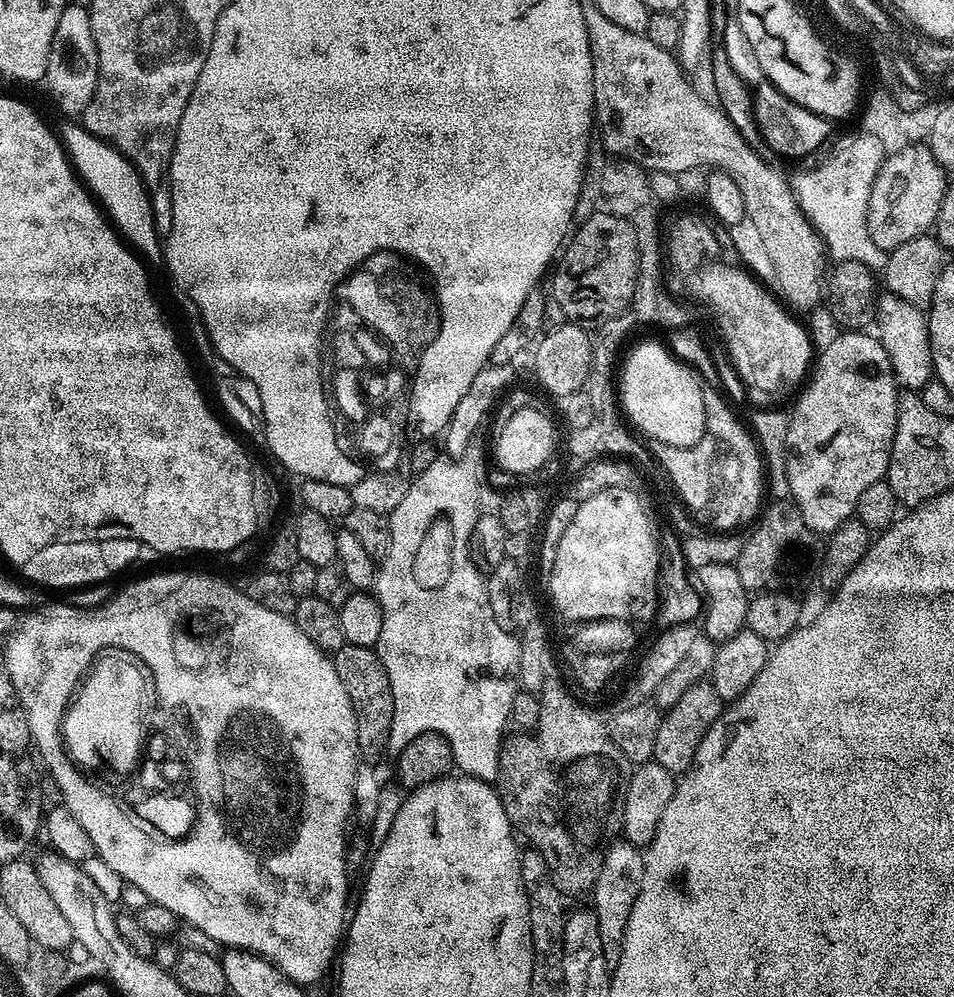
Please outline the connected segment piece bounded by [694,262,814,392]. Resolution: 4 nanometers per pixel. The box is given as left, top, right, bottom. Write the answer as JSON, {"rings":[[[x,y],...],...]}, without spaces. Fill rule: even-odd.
{"rings":[[[705,263],[695,273],[696,296],[716,315],[716,324],[728,343],[727,355],[740,379],[752,380],[756,388],[786,388],[789,392],[799,389],[802,381],[809,375],[810,365],[814,360],[814,348],[812,352],[812,340],[808,337],[807,330],[791,316],[793,313],[775,295],[772,297],[764,289],[765,285],[752,272],[740,266],[735,268],[732,264],[720,263]]]}

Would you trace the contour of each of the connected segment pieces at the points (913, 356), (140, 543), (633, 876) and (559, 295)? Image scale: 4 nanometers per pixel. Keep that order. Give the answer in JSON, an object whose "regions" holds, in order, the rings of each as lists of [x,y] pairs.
{"regions":[[[[881,293],[877,297],[874,326],[878,328],[877,339],[890,358],[892,372],[901,389],[918,390],[927,380],[933,379],[928,319],[923,309],[911,306],[892,293]]],[[[131,534],[80,537],[76,540],[48,541],[44,547],[36,548],[31,556],[15,560],[11,567],[17,573],[21,572],[26,579],[33,580],[36,584],[45,584],[48,588],[76,588],[79,584],[96,584],[99,580],[108,580],[115,572],[120,572],[139,560],[160,560],[172,555],[171,550],[158,548]]],[[[617,838],[607,845],[594,889],[594,897],[596,896],[594,911],[598,918],[598,931],[602,933],[602,954],[610,970],[618,966],[620,953],[624,950],[626,926],[630,918],[630,910],[640,893],[643,873],[644,852],[635,844],[631,844],[629,840]]],[[[594,214],[579,226],[581,228],[577,227],[563,245],[562,255],[555,265],[556,273],[555,268],[551,273],[550,296],[557,300],[562,310],[568,310],[567,317],[591,319],[592,316],[608,316],[624,307],[632,293],[639,252],[635,227],[628,219],[614,214]]]]}

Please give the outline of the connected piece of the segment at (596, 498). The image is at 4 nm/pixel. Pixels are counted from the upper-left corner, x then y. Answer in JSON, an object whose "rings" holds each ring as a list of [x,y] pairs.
{"rings":[[[606,488],[582,502],[558,542],[547,593],[552,598],[553,606],[566,619],[576,620],[575,622],[606,618],[632,620],[636,616],[646,615],[648,603],[651,600],[653,603],[658,592],[657,576],[662,557],[658,536],[657,533],[652,533],[652,525],[653,521],[648,518],[646,510],[639,505],[630,490]]]}

